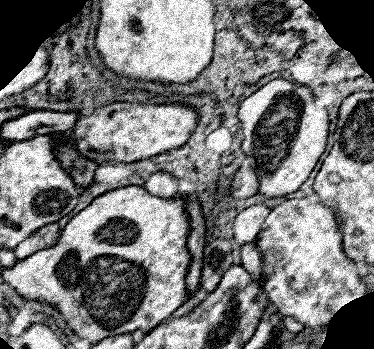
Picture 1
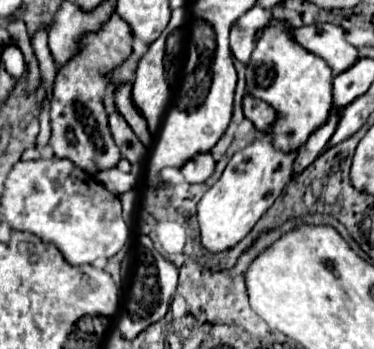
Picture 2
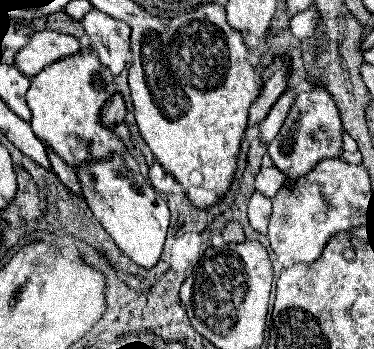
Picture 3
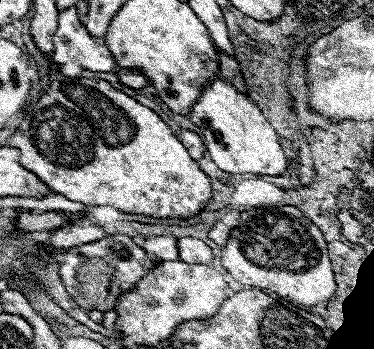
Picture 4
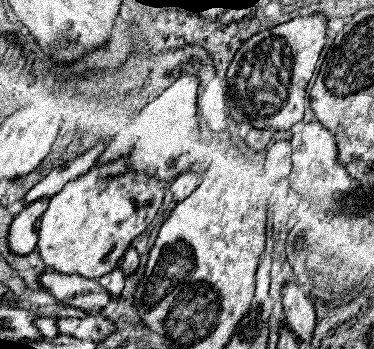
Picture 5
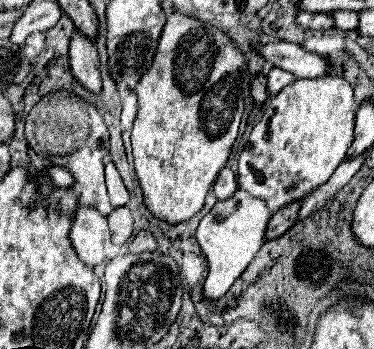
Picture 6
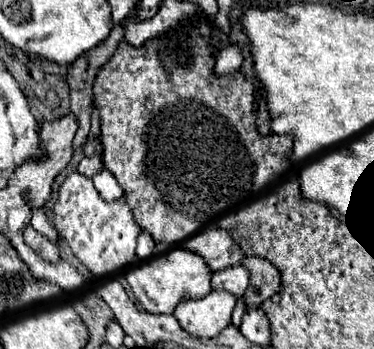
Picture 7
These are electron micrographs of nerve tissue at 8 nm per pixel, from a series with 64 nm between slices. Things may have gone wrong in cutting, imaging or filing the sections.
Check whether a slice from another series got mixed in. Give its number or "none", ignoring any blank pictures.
7

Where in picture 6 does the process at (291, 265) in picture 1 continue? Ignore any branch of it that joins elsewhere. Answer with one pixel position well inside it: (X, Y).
(90, 236)

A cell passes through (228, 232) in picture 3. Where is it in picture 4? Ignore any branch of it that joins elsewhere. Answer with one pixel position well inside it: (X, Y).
(220, 234)

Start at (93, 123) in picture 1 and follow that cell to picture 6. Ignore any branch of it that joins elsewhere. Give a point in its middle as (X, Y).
(230, 233)

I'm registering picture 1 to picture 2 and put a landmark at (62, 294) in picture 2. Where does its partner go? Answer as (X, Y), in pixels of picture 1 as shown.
(361, 190)

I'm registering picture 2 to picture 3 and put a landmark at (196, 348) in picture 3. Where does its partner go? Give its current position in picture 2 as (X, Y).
(157, 341)

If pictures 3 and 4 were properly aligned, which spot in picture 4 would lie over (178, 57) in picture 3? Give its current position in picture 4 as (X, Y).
(70, 117)

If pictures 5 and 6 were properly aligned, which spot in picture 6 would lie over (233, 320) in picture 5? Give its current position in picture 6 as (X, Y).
(153, 54)

